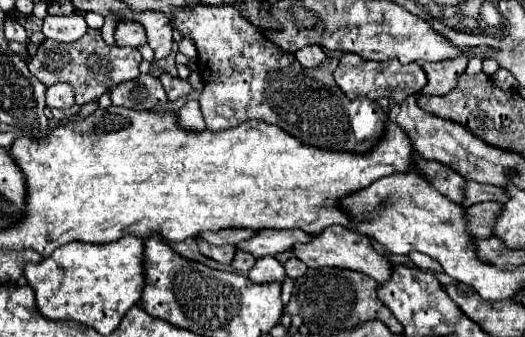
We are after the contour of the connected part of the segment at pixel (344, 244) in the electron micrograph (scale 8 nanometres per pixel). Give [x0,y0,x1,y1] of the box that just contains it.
[291,224,391,282]

